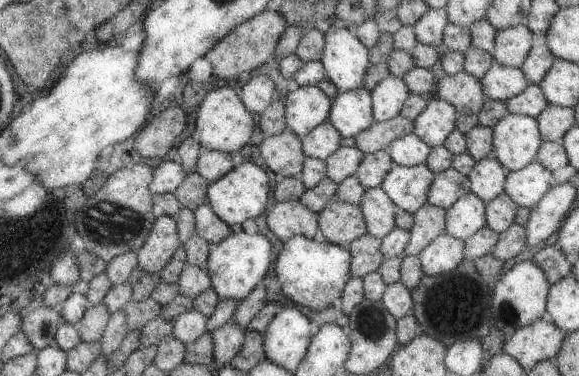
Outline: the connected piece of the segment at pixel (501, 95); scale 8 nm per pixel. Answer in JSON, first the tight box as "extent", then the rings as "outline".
{"extent":[479,63,531,102],"outline":[[[494,63],[479,79],[485,99],[505,102],[522,92],[531,83],[524,78],[520,68],[506,67]]]}

